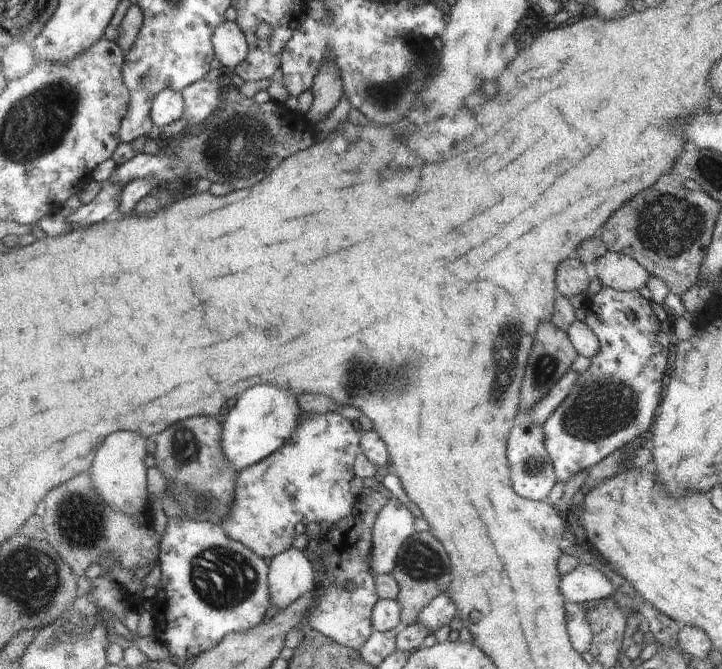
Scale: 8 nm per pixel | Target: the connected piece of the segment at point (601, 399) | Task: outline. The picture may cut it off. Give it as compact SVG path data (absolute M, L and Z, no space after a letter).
M603 287L592 298L586 298L582 308L585 310L585 323L598 338L598 350L590 358L586 372L578 374L570 394L542 425L544 446L554 474L564 484L574 474L598 464L610 452L622 448L638 436L649 435L667 379L668 351L656 340L661 322L652 312L650 300L642 297L638 291L626 292Z

